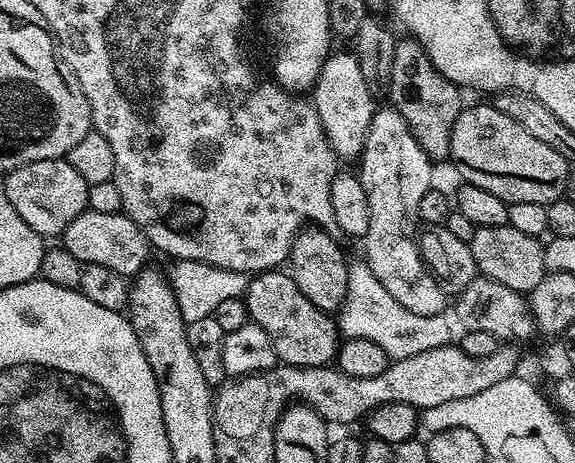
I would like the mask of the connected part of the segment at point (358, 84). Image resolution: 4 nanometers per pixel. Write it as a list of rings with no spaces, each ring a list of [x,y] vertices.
[[[333,50],[311,88],[310,102],[316,108],[328,140],[341,160],[355,160],[364,149],[366,133],[377,108],[377,104],[372,103],[371,90],[373,88],[362,71],[362,65],[351,50]]]

